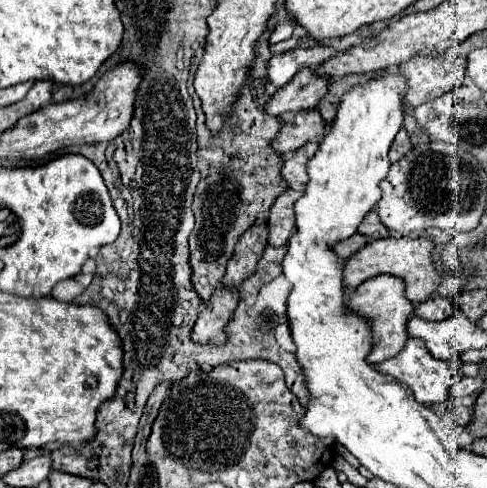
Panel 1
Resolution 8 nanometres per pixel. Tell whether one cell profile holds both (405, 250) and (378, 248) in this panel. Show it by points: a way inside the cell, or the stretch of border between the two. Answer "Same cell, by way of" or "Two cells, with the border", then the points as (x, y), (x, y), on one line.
Same cell, by way of (389, 242)

